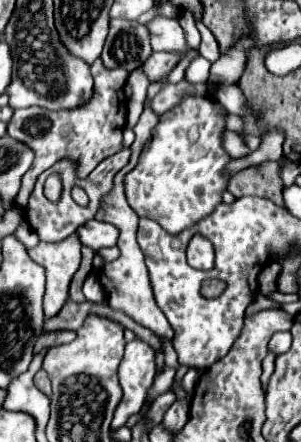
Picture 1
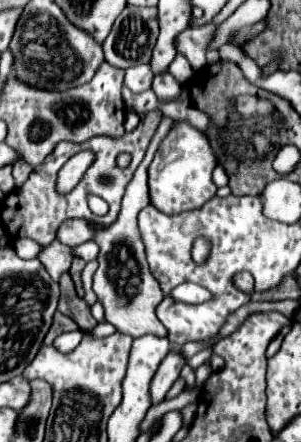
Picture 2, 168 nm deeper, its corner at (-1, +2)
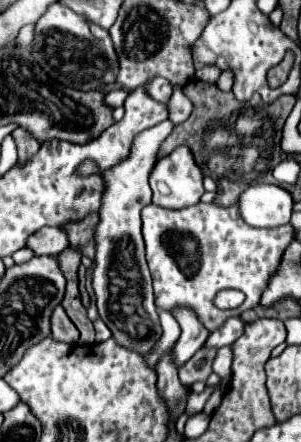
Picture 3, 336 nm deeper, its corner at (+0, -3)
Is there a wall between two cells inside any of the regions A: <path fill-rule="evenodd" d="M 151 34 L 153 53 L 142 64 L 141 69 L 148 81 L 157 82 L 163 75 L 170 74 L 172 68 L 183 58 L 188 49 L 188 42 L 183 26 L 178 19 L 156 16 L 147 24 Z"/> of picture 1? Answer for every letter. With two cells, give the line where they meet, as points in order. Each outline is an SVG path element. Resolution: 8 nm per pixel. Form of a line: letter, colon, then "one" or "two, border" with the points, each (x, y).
A: two, border (153, 52), (167, 51), (182, 54)

